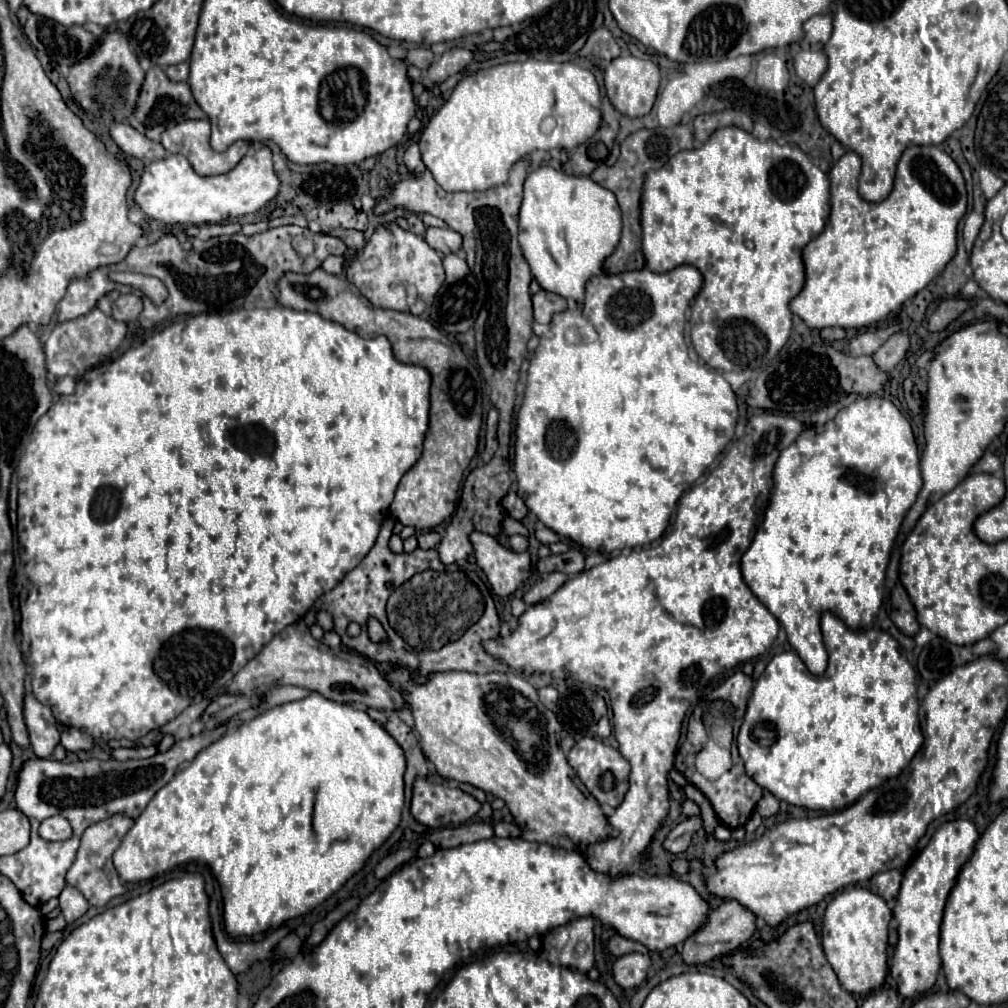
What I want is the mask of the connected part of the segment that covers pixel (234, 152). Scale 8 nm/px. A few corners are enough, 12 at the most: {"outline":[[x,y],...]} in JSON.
{"outline":[[185,120],[161,144],[189,158],[201,176],[225,174],[247,154],[239,140],[225,152],[209,146],[209,120]]}

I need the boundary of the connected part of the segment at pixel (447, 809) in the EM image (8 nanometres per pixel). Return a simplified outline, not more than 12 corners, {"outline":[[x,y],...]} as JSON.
{"outline":[[417,778],[411,814],[429,828],[459,826],[481,804]]}

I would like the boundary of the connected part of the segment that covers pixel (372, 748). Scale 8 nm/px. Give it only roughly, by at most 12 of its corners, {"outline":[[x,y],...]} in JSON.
{"outline":[[311,692],[179,770],[113,854],[279,928],[393,834],[407,762]]}

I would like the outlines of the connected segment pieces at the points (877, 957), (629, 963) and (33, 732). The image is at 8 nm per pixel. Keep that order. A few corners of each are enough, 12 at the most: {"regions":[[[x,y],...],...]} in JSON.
{"regions":[[[863,888],[825,910],[821,940],[847,992],[883,986],[893,914]],[[625,954],[613,964],[615,982],[635,988],[647,978],[647,954]],[[25,700],[31,748],[49,758],[59,744],[51,708]]]}

